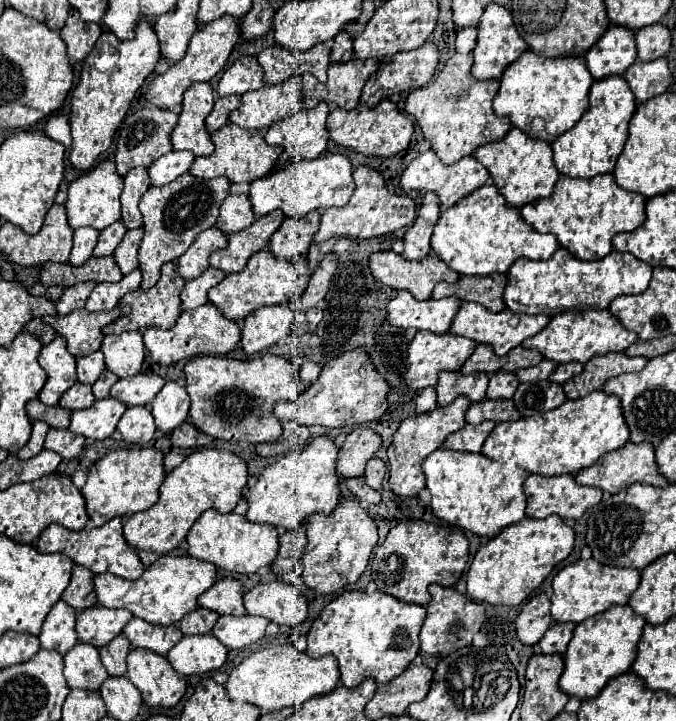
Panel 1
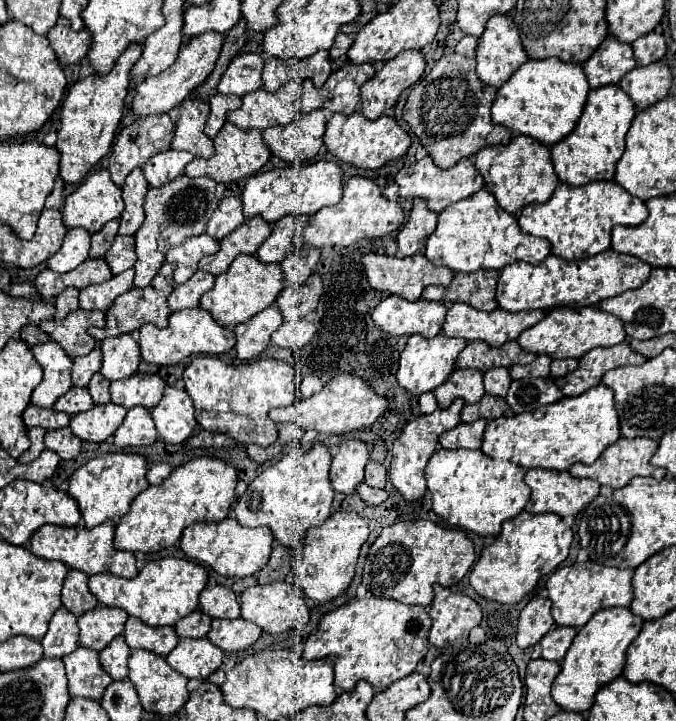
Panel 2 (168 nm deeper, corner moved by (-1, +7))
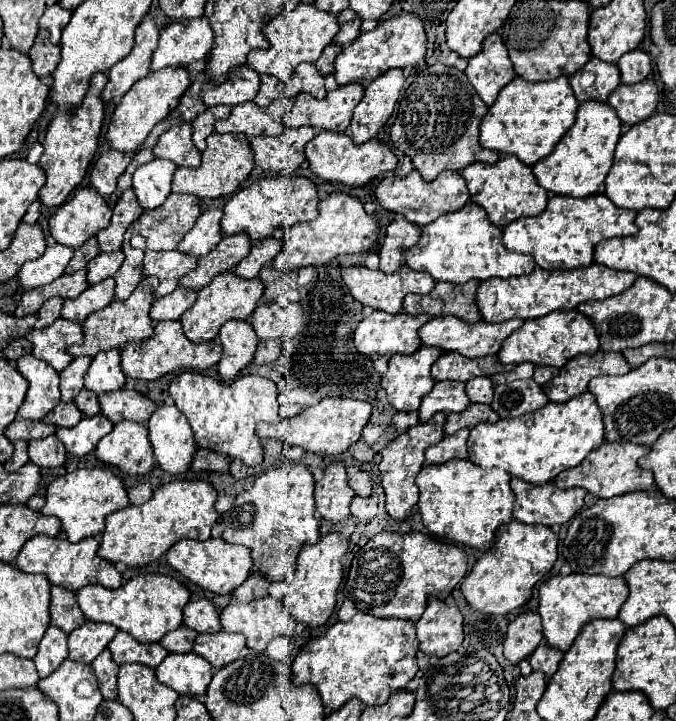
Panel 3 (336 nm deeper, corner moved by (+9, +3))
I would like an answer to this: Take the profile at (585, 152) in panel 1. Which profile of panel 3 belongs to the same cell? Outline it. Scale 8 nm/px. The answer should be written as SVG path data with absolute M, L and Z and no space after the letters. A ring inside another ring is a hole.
M583 101L577 109L577 121L557 143L551 155L533 165L533 173L543 189L553 195L587 197L603 193L605 177L611 169L613 151L621 135L621 119L605 101Z

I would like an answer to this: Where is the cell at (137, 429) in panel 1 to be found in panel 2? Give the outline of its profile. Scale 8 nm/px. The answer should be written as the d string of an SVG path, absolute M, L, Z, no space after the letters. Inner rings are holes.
M143 407L129 409L125 421L121 423L121 427L113 435L113 443L117 449L151 445L155 441L157 441L155 423L151 419L151 413Z

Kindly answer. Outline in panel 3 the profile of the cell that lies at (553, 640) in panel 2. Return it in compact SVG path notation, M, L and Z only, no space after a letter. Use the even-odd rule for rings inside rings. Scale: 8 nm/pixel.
M541 643L529 657L529 663L533 667L533 671L541 671L545 673L547 677L551 677L555 671L557 671L557 665L563 657L563 651L561 649L555 649L547 643Z

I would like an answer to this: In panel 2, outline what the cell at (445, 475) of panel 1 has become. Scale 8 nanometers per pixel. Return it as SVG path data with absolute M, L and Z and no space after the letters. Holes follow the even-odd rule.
M439 449L425 467L427 489L433 495L433 511L449 525L473 531L479 537L497 537L503 521L517 517L525 509L529 501L529 489L523 477L525 469L521 465L495 461L483 455L479 449Z

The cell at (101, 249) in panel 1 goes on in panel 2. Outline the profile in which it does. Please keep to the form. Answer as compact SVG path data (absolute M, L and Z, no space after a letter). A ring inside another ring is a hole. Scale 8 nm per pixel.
M119 219L109 221L107 225L103 225L101 231L91 235L91 251L89 251L89 259L101 259L113 245L113 239L117 237L117 229L119 229Z

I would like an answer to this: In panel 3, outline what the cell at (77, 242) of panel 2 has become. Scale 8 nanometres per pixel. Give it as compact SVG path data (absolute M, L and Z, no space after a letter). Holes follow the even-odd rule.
M61 243L49 245L39 259L33 259L21 267L17 275L19 283L23 285L23 289L35 289L55 281L57 277L63 275L65 267L73 259L73 253L75 253L73 247L67 247Z

